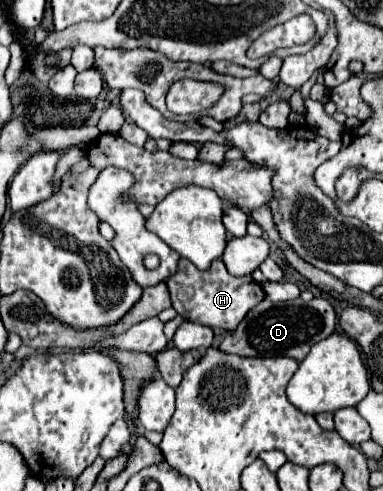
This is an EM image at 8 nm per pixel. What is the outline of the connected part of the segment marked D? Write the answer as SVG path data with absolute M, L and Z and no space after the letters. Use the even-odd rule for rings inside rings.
M315 297L311 301L293 299L293 301L261 301L253 307L247 317L241 321L235 333L227 335L219 349L225 353L237 353L243 357L277 357L287 355L297 361L303 361L311 345L329 337L335 329L335 309L327 299Z

